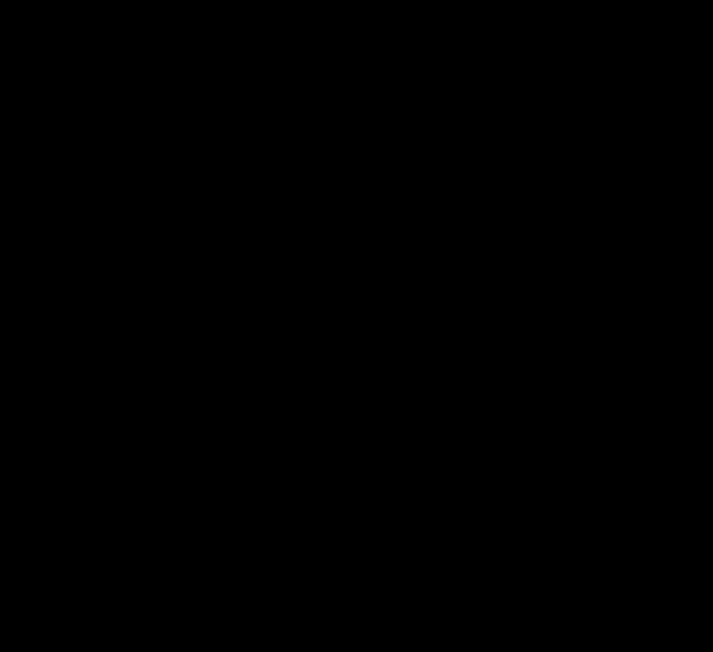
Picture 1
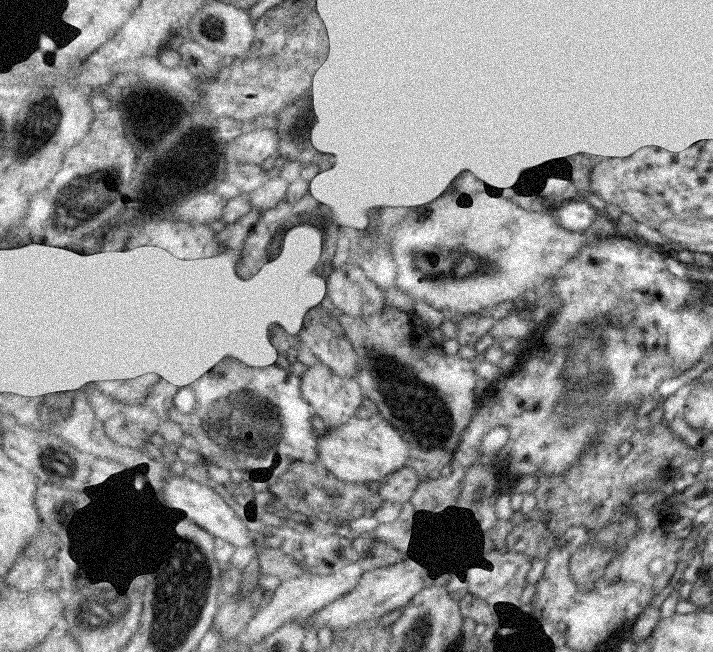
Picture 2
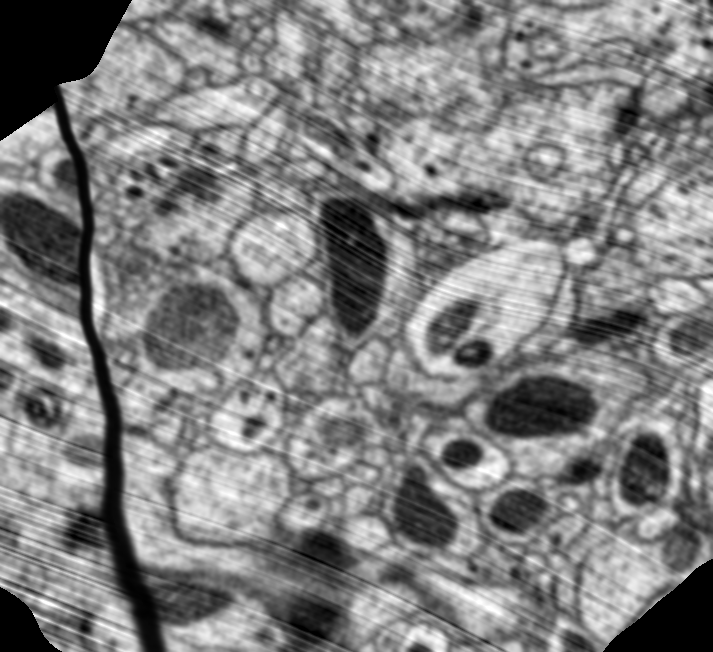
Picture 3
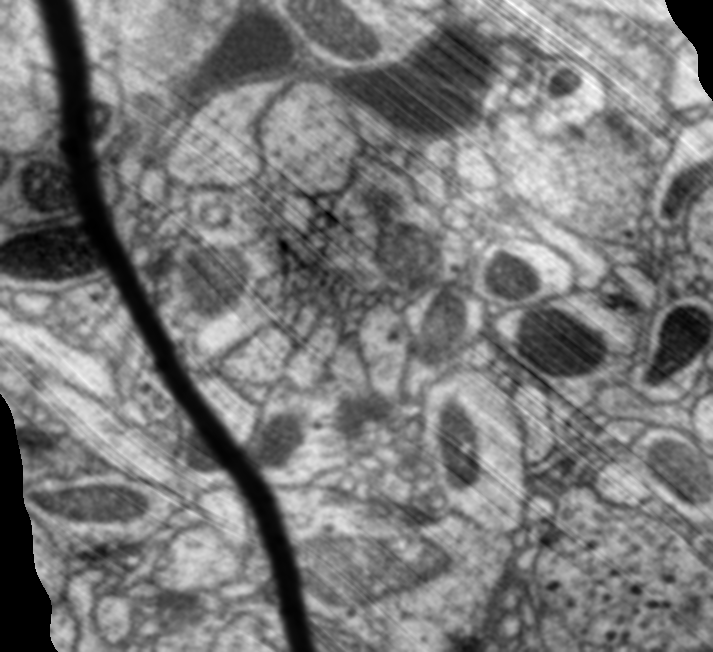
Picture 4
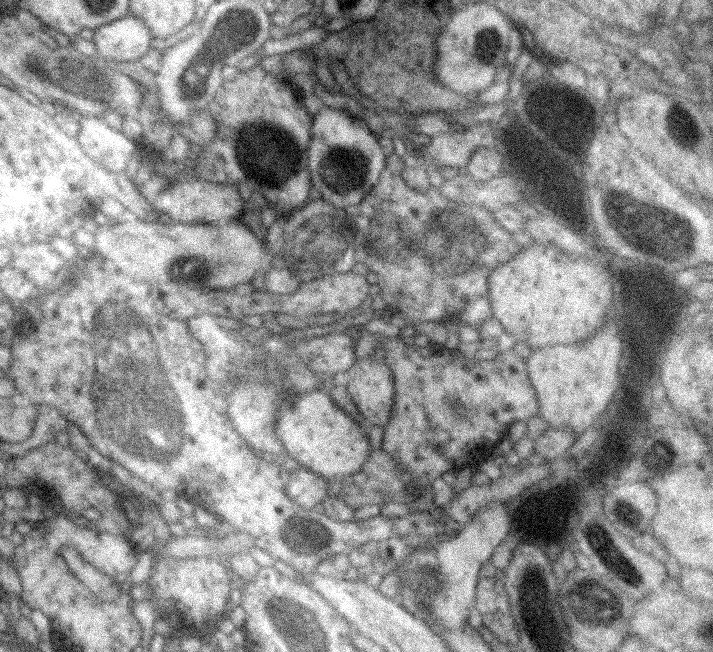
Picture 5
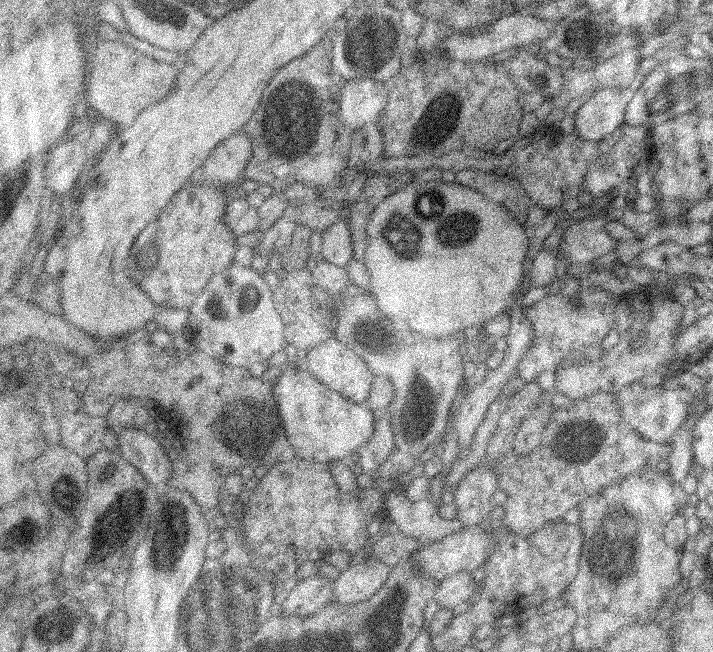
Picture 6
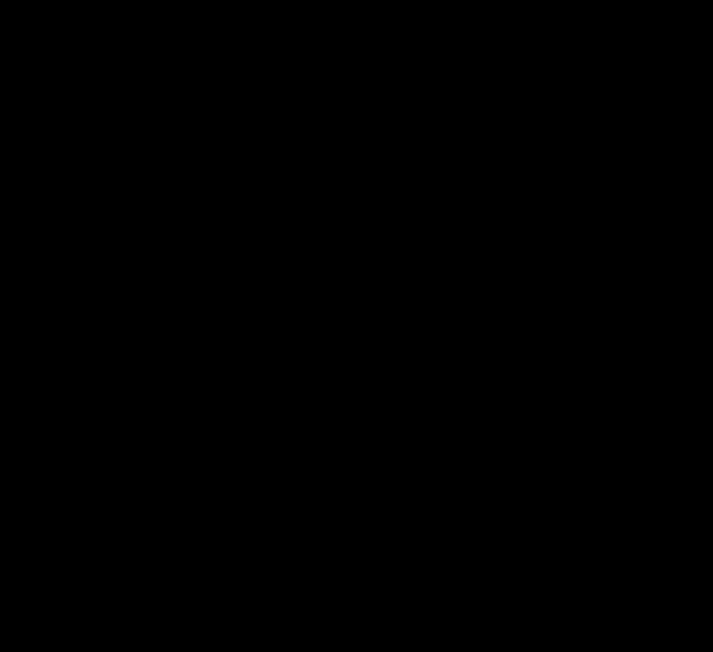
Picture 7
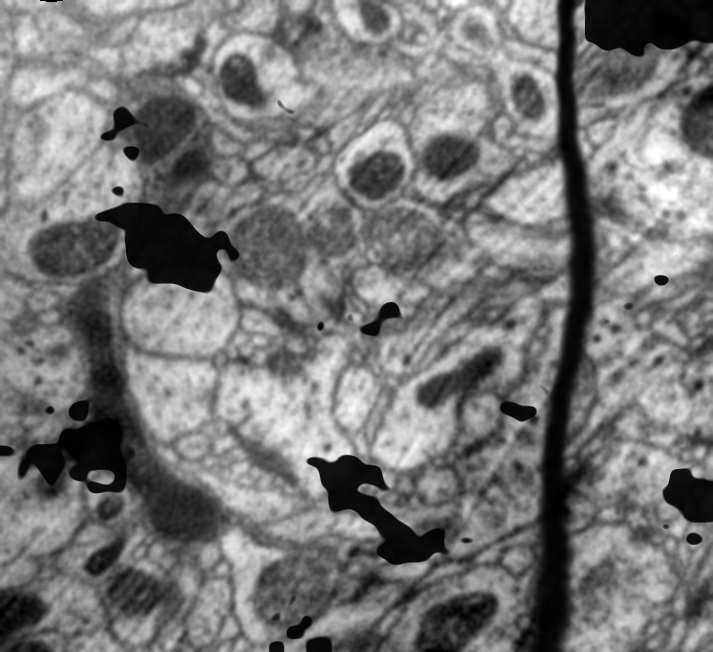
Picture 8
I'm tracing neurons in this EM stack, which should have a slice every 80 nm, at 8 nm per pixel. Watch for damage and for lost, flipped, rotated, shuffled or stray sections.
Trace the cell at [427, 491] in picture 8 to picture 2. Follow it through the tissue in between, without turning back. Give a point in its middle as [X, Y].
[397, 488]

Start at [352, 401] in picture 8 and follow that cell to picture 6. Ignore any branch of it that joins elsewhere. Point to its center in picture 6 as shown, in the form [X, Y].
[334, 365]

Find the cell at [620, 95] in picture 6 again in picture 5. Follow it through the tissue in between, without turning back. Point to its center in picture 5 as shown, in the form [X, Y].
[108, 149]

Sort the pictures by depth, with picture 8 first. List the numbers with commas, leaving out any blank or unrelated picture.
8, 5, 4, 2, 3, 6

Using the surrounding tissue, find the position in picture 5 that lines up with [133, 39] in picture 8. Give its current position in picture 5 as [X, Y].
[585, 26]

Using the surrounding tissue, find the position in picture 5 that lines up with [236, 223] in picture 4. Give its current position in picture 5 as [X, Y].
[499, 383]

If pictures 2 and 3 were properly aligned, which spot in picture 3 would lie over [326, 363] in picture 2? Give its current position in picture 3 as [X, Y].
[310, 327]

